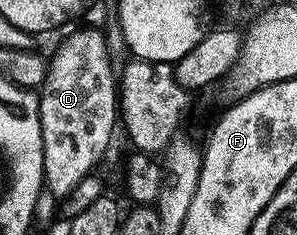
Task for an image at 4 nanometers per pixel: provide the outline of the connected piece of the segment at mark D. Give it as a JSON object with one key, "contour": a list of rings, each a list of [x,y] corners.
{"contour":[[[80,27],[77,31],[72,31],[56,47],[52,59],[47,60],[48,72],[44,78],[44,84],[38,88],[38,98],[40,100],[40,128],[42,129],[42,149],[44,150],[44,187],[46,191],[55,197],[66,197],[87,175],[93,174],[97,169],[96,162],[104,155],[104,150],[108,147],[108,142],[112,139],[112,126],[118,123],[118,75],[114,70],[111,57],[107,51],[107,41],[104,31],[99,27]]]}

